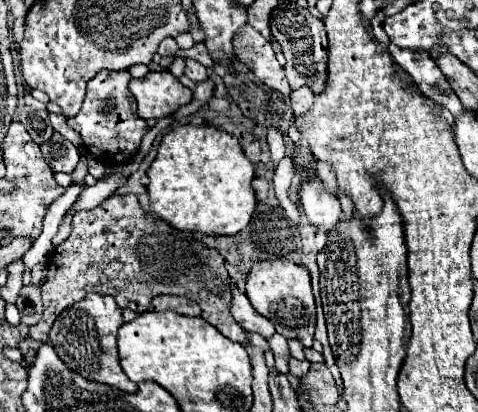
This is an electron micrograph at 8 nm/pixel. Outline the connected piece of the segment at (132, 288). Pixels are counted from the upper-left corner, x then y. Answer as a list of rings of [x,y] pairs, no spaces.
[[[112,194],[108,200],[104,200],[100,206],[92,210],[82,210],[74,216],[74,228],[70,236],[56,246],[50,262],[48,262],[48,278],[42,284],[42,302],[44,302],[44,314],[38,324],[30,328],[30,336],[38,342],[48,340],[48,330],[56,316],[74,302],[84,300],[88,294],[108,294],[116,300],[120,308],[130,308],[138,314],[148,310],[148,304],[158,294],[178,294],[196,300],[202,306],[202,318],[218,328],[226,338],[234,342],[248,342],[248,334],[244,328],[236,324],[232,318],[230,306],[232,306],[232,294],[230,294],[230,278],[228,270],[224,266],[224,258],[214,250],[204,246],[192,232],[180,232],[170,228],[166,222],[154,218],[152,214],[146,214],[136,198],[132,194],[118,196]]]

